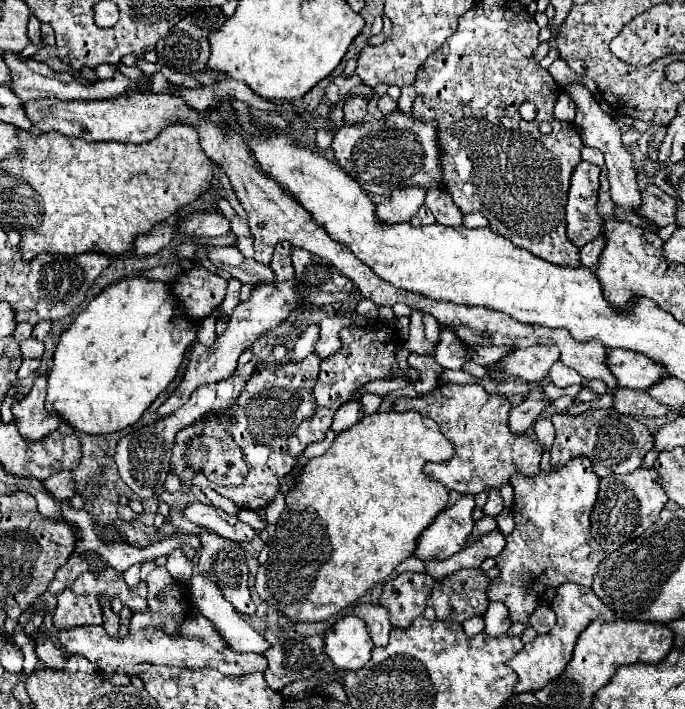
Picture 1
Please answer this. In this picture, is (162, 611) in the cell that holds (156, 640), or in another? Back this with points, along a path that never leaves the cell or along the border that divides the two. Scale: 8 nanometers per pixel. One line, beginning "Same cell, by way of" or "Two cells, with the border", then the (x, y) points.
Two cells, with the border (129, 634), (145, 630), (162, 629), (170, 636), (178, 635), (181, 632), (181, 624), (192, 612), (192, 606)

